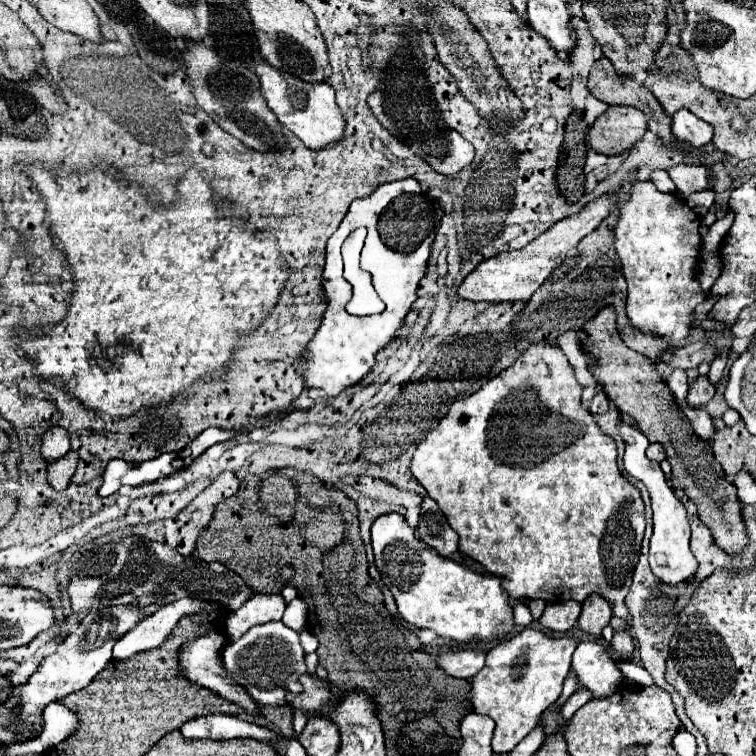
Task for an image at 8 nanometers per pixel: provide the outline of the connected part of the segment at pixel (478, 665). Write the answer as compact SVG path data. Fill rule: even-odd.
M451 652L451 654L439 654L437 664L455 678L473 678L483 666L485 666L485 652Z

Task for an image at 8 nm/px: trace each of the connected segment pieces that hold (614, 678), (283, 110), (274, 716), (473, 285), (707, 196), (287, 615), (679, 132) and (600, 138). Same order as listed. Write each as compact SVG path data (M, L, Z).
M583 640L575 654L571 668L577 672L579 686L593 692L593 698L605 698L615 692L615 684L623 682L623 676L613 662L611 654L597 640Z
M265 60L255 62L255 74L259 76L261 96L265 96L265 102L271 108L271 112L277 116L281 126L295 134L307 148L323 148L343 134L345 120L335 102L335 90L327 82L303 82L287 72L271 68Z
M263 706L261 708L261 716L267 720L267 724L271 728L275 728L285 738L295 738L295 730L293 730L293 708L291 706L283 706L283 708Z
M601 196L593 202L589 202L579 214L561 220L553 224L549 230L545 230L541 236L537 236L527 246L513 250L513 252L501 252L493 258L483 260L457 288L457 294L463 300L469 302L515 302L515 300L529 300L535 290L541 288L543 282L549 280L553 270L569 256L571 250L579 244L581 238L585 238L589 232L593 232L601 220L611 212L611 208L617 204L617 198Z
M703 190L703 192L697 192L695 196L687 196L685 202L687 202L687 206L693 208L693 212L697 212L697 216L703 216L709 212L713 198L715 198L715 194L711 190Z
M295 598L293 602L287 604L284 615L283 624L287 624L289 628L301 632L305 630L305 622L307 622L307 604L301 598Z
M679 110L673 114L673 134L677 140L683 140L695 148L703 148L713 140L713 128L705 120L697 118L687 110Z
M609 106L605 114L591 124L587 142L595 152L613 156L629 150L645 132L647 120L643 112L627 106Z

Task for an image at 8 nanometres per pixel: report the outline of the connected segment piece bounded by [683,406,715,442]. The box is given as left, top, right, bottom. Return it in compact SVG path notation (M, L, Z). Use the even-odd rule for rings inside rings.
M685 406L683 412L687 414L695 434L699 434L705 442L709 442L715 434L715 428L713 428L713 422L711 422L711 416L707 414L705 408L691 408L691 406Z

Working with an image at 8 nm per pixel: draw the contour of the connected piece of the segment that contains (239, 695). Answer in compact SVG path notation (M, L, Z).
M209 632L207 636L201 636L193 642L189 642L183 650L181 650L181 656L179 656L179 664L181 664L181 670L183 670L183 676L203 688L209 688L213 692L217 692L221 698L233 702L233 704L239 704L239 708L243 710L253 710L253 718L259 718L259 708L257 704L251 700L251 696L247 692L243 692L243 688L239 684L235 684L231 680L231 676L227 674L225 666L221 664L221 650L223 650L223 644L225 644L225 638L219 636L217 632Z

